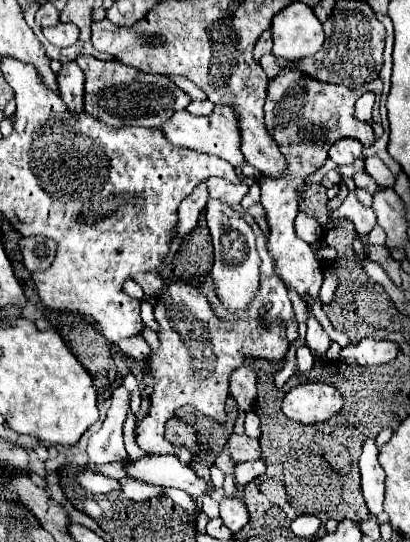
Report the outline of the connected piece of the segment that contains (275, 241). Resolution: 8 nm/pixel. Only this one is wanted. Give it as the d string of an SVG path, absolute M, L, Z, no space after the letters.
M290 69L286 73L280 73L278 77L270 79L270 85L268 85L266 129L272 135L272 139L276 141L276 145L282 149L282 155L286 157L286 173L282 177L276 177L276 179L274 177L260 177L258 185L262 189L262 205L266 209L268 225L270 225L270 237L268 237L270 255L274 257L274 263L276 263L276 269L278 269L278 275L282 277L282 281L286 285L290 285L292 289L296 289L300 295L308 293L312 297L318 297L318 291L320 291L320 285L322 285L322 263L318 263L318 259L314 257L312 247L308 243L304 243L294 231L294 219L298 215L296 193L298 193L298 187L304 183L304 179L324 165L324 161L328 159L330 143L334 143L336 139L354 137L354 139L362 141L364 147L370 147L374 143L372 125L370 123L360 123L354 117L354 103L362 93L364 93L364 87L362 87L362 91L356 91L356 89L348 89L344 85L320 83L320 81L310 79L310 77L302 77L302 73L294 73Z

